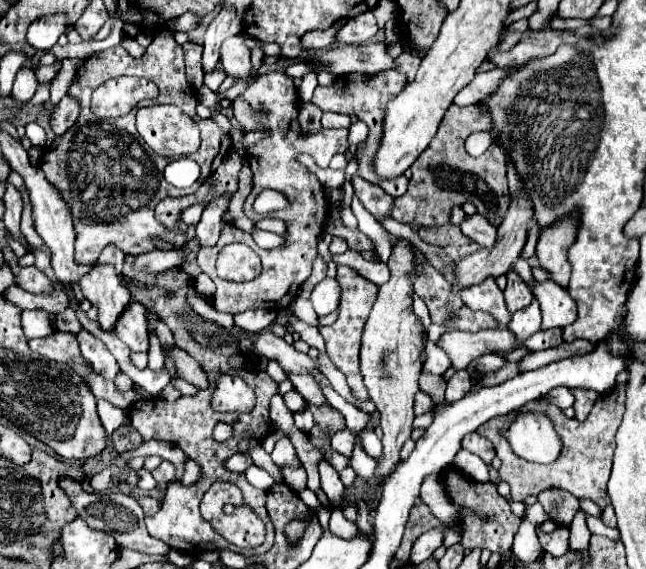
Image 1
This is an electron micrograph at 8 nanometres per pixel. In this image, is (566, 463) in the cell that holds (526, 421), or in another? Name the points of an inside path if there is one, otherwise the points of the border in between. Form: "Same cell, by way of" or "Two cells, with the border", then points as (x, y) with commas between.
Two cells, with the border (525, 460), (541, 464), (554, 462), (561, 453), (562, 440), (555, 430), (553, 420), (551, 420), (550, 416), (547, 416), (546, 412), (520, 411)

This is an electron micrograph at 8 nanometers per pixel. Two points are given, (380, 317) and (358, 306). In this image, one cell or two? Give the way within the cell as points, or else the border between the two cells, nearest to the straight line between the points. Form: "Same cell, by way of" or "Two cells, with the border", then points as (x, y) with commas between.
Two cells, with the border (370, 396), (361, 376), (360, 349), (364, 327), (375, 303), (378, 287)

